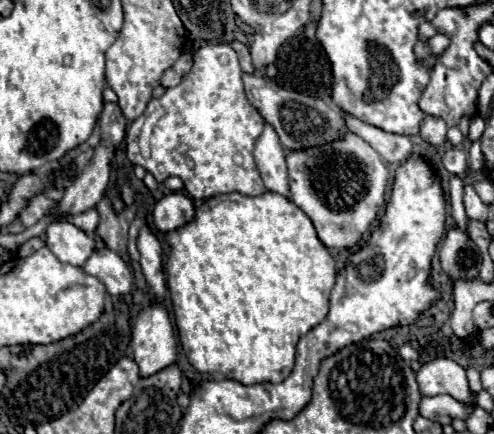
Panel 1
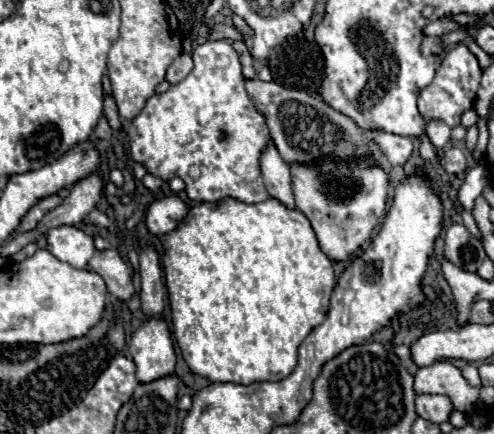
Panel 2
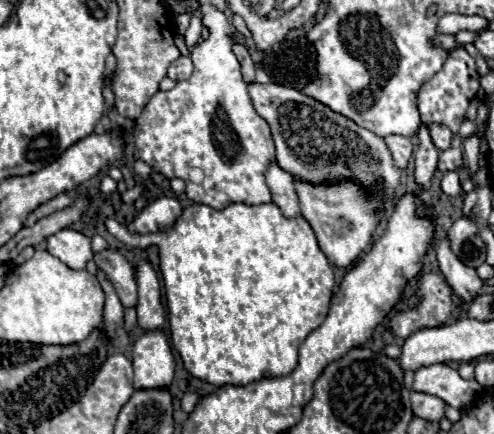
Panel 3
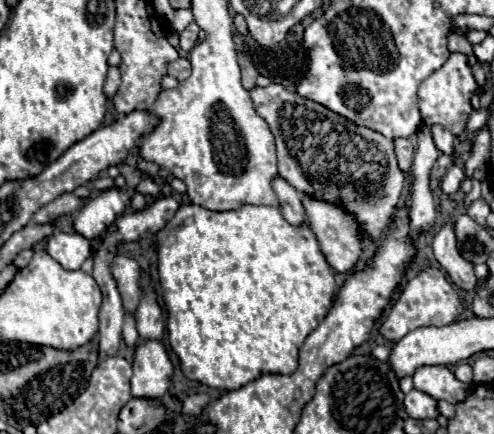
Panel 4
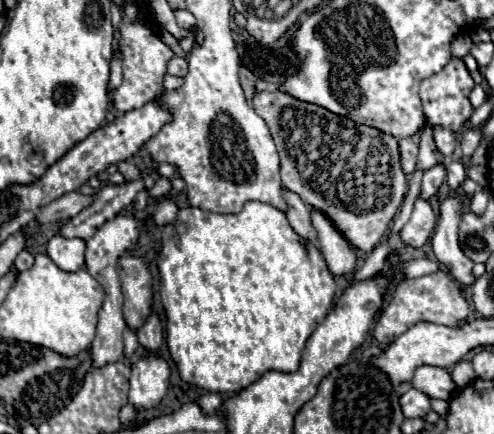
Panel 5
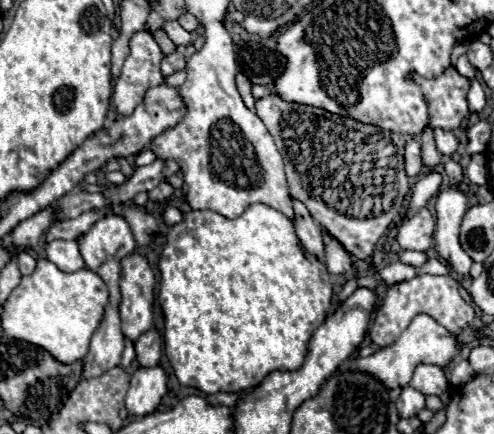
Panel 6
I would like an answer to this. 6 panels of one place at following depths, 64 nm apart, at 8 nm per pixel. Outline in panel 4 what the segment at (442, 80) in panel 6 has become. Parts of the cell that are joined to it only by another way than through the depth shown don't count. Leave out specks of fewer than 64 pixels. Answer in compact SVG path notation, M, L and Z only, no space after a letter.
M450 54L446 64L440 70L436 70L430 78L426 78L418 88L420 112L422 112L424 124L428 124L428 126L440 124L446 130L450 130L454 136L462 134L466 128L468 116L472 112L470 98L472 98L476 88L478 88L478 84L472 76L472 68L468 64L468 58L464 54Z

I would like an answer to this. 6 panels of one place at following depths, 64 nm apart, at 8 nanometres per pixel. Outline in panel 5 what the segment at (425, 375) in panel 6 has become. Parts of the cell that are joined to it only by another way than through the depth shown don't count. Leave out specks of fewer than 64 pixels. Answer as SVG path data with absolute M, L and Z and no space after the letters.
M420 366L414 372L412 386L428 394L430 398L442 398L442 400L450 400L450 396L456 390L456 384L452 382L450 374L438 366Z

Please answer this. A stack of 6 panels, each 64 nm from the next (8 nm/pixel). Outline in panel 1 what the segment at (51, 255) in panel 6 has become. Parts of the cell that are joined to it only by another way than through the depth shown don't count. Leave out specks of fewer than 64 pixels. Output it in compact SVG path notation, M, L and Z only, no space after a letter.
M52 222L46 230L46 246L66 264L84 266L94 252L94 240L70 222Z

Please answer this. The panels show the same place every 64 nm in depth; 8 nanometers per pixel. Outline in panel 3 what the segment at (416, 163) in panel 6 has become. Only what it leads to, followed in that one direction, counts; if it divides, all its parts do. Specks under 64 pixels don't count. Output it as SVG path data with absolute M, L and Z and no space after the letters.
M388 136L384 140L386 140L386 144L388 144L388 148L390 148L392 156L394 156L396 166L400 170L404 170L408 160L410 160L410 156L412 156L412 150L414 150L412 142L408 138L404 138L404 136Z

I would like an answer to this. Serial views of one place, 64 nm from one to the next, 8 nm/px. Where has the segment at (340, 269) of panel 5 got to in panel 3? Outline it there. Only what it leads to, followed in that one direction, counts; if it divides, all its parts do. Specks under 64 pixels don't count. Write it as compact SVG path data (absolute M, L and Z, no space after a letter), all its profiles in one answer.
M342 182L342 184L296 184L298 198L300 198L300 208L302 208L302 216L312 224L312 230L316 235L320 250L326 254L328 262L332 266L338 268L348 268L356 262L356 258L364 252L364 248L368 246L370 238L372 238L372 230L378 226L378 220L382 216L382 212L378 212L380 208L380 194L372 192L372 194L364 194L360 188L356 188L356 182Z

